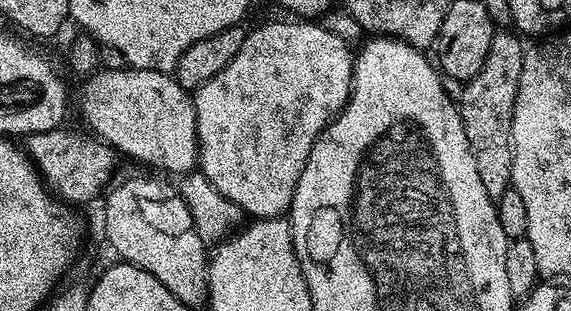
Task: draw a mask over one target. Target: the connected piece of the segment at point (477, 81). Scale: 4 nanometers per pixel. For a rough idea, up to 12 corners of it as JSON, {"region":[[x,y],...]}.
{"region":[[498,30],[459,95],[494,201],[513,181],[513,114],[527,50]]}

